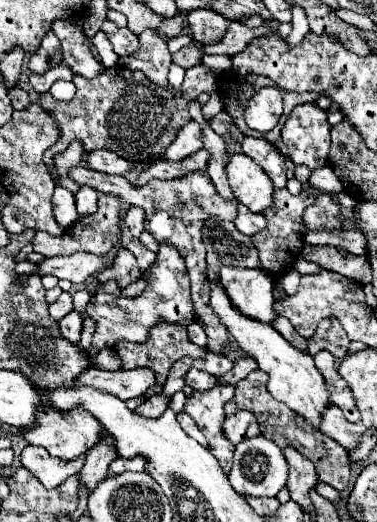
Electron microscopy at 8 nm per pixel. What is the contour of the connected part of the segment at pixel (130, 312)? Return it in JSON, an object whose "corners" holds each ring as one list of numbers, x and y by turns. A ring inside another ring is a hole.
{"corners":[[161,242,159,252,157,252,157,262,147,274,143,274,143,278,147,280,147,288,137,298,121,298,115,282,97,286,95,298,87,306,87,312,91,312,91,318,95,320,95,334,93,334,95,350,111,348,119,340,145,342,145,338,149,334,149,326,157,324,157,320,189,326,189,322,193,320,189,276,187,276,185,260,177,252,177,248]]}

